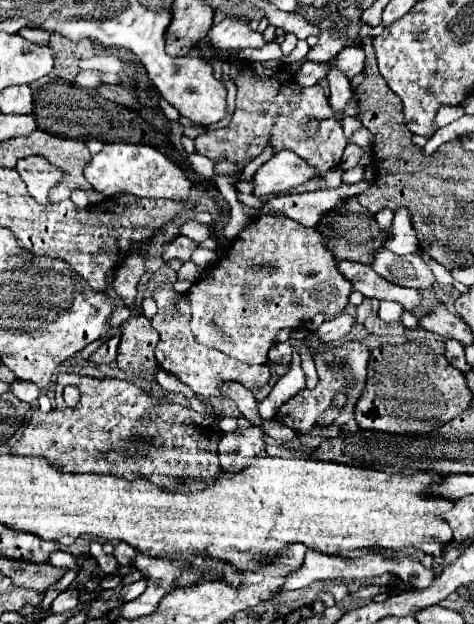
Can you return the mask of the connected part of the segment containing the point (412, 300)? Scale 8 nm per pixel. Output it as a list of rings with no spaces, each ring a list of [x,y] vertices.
[[[337,261],[339,273],[351,281],[355,291],[361,291],[365,297],[377,297],[377,299],[389,299],[401,303],[407,311],[413,311],[413,307],[419,305],[419,293],[417,289],[405,289],[399,285],[393,285],[379,277],[371,267],[365,263],[355,261]]]

